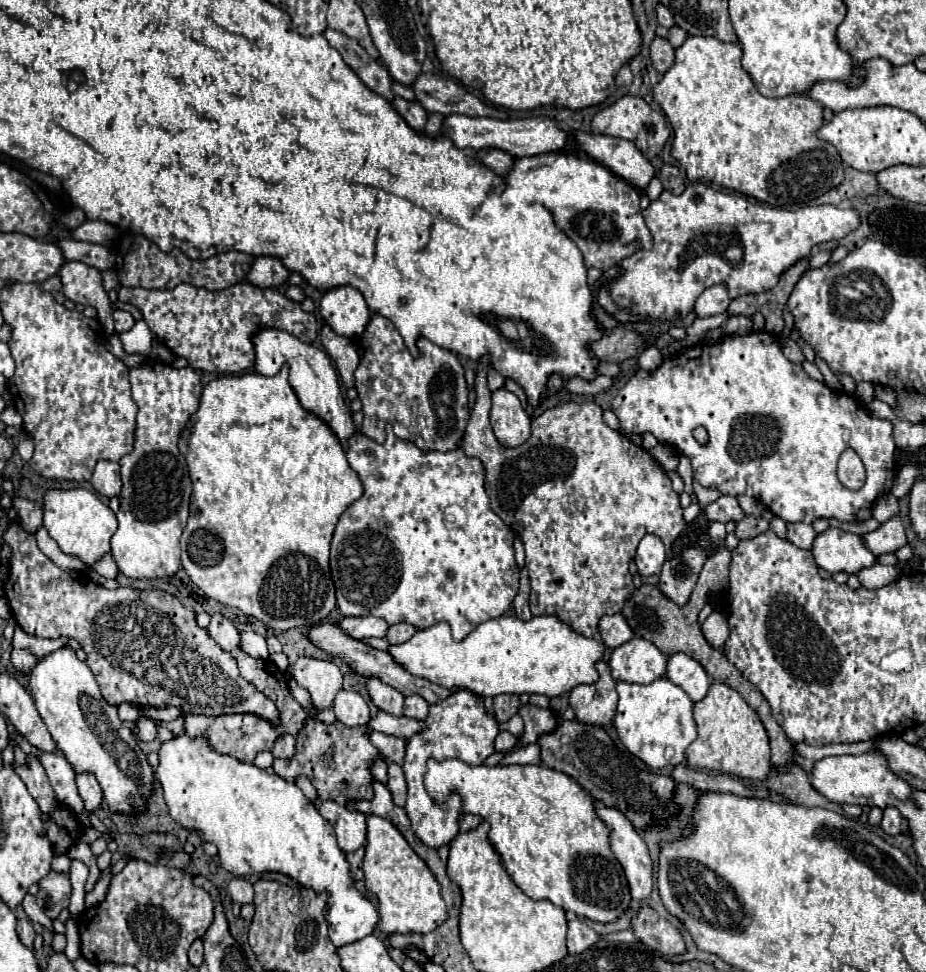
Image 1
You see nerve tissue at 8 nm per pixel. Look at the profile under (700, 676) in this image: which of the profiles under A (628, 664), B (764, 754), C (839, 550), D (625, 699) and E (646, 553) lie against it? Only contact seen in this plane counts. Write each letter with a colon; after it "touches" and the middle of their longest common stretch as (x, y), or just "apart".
A: touches (665, 665)
B: touches (705, 694)
C: apart
D: touches (680, 688)
E: apart

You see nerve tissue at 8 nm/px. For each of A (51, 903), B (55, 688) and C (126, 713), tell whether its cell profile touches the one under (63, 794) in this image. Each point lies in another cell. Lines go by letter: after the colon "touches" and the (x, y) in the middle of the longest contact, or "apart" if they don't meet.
A: apart
B: touches (66, 760)
C: apart

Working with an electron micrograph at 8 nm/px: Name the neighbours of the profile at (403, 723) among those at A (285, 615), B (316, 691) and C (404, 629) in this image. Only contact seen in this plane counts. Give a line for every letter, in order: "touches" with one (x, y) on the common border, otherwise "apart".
A: apart
B: apart
C: apart

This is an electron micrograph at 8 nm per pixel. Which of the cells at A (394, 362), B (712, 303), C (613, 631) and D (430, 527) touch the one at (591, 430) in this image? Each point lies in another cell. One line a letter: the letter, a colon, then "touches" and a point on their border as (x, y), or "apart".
A: touches (465, 428)
B: apart
C: touches (602, 616)
D: touches (486, 489)

